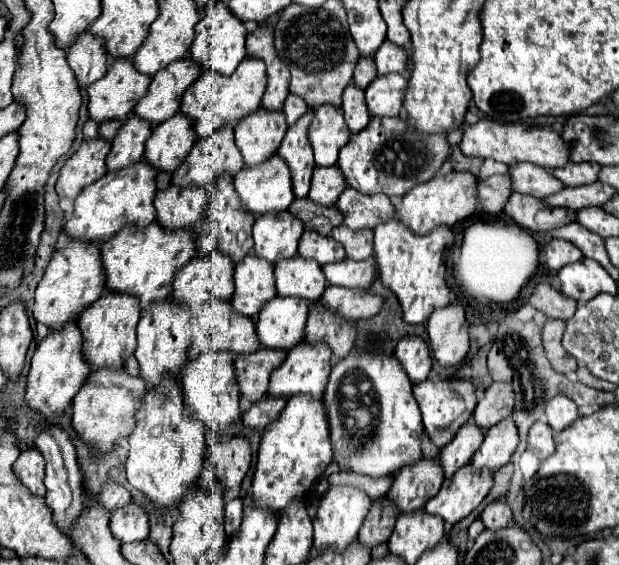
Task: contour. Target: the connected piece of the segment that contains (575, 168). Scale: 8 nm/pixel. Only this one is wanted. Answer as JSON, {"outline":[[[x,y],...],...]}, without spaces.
{"outline":[[[568,162],[564,168],[552,170],[552,174],[562,180],[566,186],[584,186],[584,184],[594,184],[598,180],[600,166],[594,162]]]}

